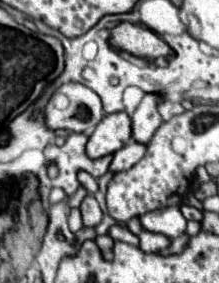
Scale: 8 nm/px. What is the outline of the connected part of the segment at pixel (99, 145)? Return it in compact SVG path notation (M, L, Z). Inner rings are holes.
M111 113L101 119L93 135L85 145L85 153L91 159L99 159L115 153L131 139L131 119L127 113Z

